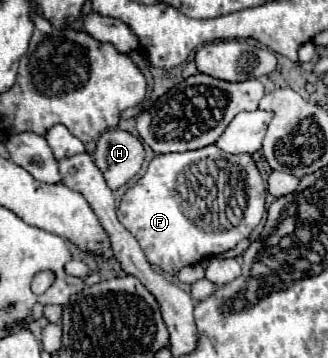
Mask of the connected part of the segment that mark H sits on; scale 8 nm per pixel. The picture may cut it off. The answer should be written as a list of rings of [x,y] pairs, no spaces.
[[[109,129],[105,131],[95,147],[93,161],[101,169],[105,183],[111,191],[117,191],[129,179],[133,179],[145,159],[145,147],[139,137],[121,131]]]

